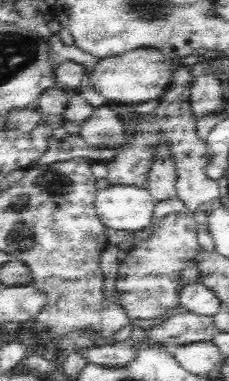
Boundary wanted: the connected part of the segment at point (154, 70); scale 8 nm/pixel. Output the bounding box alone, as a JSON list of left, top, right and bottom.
[90,48,174,103]

